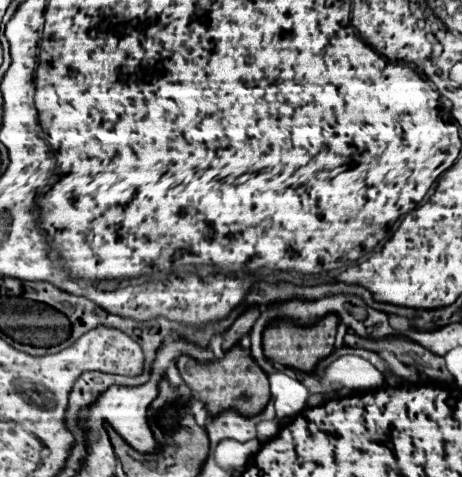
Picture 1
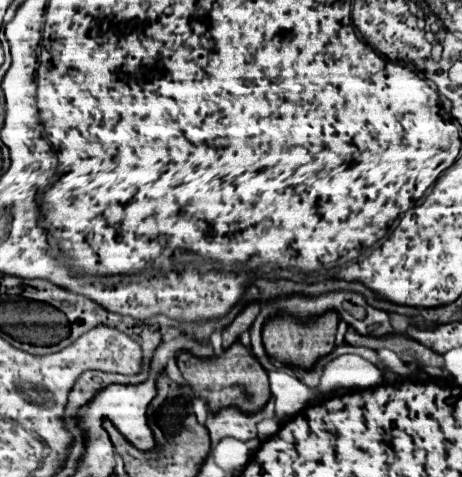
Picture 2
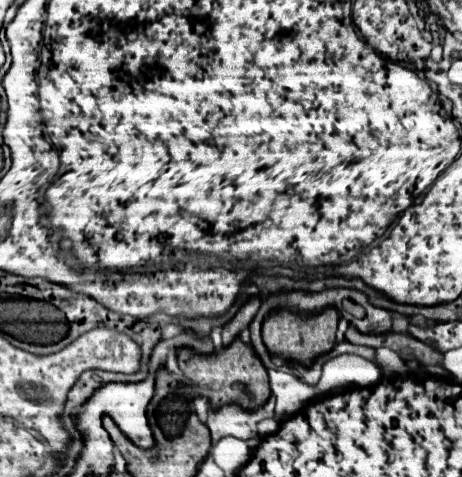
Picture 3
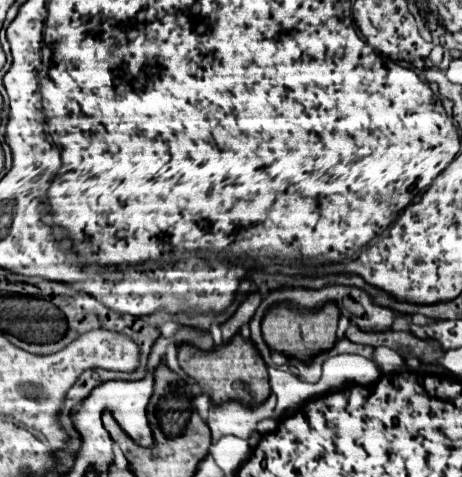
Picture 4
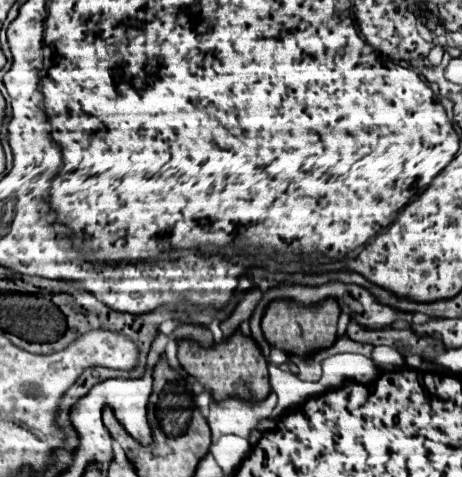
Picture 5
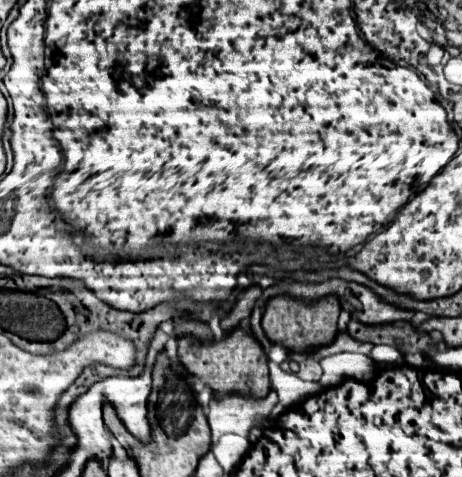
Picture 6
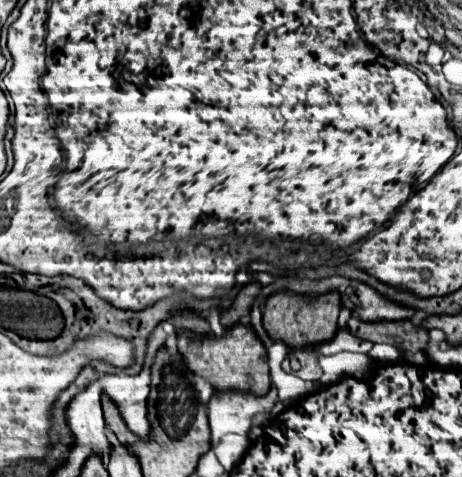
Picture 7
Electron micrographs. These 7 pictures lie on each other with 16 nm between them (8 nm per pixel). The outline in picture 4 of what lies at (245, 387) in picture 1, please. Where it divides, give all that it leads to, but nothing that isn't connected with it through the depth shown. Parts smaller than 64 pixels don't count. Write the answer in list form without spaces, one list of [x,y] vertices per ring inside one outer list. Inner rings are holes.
[[[234,336],[230,344],[212,352],[198,352],[196,348],[184,344],[178,348],[178,364],[190,380],[200,384],[202,394],[210,396],[212,404],[224,404],[228,400],[236,400],[240,404],[262,404],[270,396],[268,368],[254,344],[244,342],[242,336]]]

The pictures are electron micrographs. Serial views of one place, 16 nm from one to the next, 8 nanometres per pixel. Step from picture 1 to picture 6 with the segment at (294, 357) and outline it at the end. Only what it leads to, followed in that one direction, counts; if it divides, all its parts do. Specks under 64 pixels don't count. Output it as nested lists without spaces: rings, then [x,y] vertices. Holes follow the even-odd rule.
[[[334,296],[322,298],[320,302],[314,304],[304,304],[294,298],[274,298],[266,306],[262,328],[272,344],[278,344],[290,352],[310,352],[334,342],[338,314],[340,314],[340,304]]]

